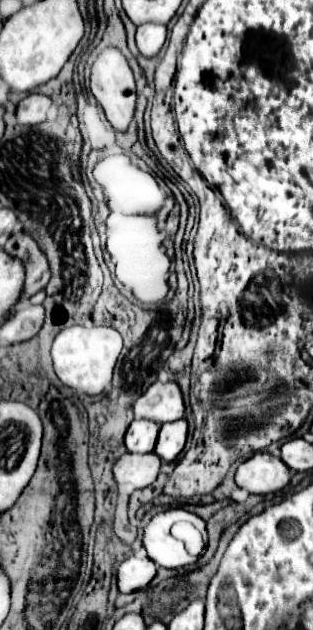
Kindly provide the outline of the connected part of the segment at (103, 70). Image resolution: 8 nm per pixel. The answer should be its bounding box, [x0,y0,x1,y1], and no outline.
[90,45,136,131]

